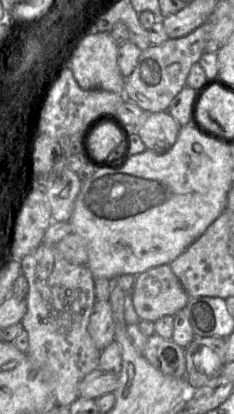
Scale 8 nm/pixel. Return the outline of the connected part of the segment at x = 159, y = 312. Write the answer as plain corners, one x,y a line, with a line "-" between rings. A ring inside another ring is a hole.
170,265
153,267
136,276
131,298
140,320
155,322
164,316
175,316
184,309
190,297
173,273

